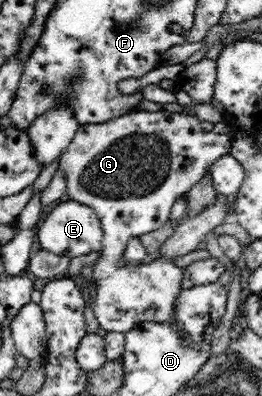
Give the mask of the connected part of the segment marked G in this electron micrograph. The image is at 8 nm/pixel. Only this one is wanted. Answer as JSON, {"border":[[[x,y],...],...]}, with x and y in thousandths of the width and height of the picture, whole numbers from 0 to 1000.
{"border":[[[527,275],[397,311],[302,318],[271,364],[225,394],[221,427],[240,432],[256,452],[248,492],[263,492],[267,508],[344,520],[393,576],[385,652],[355,672],[351,699],[370,742],[347,773],[385,828],[477,843],[538,816],[668,813],[668,760],[695,735],[706,674],[676,674],[664,664],[481,667],[473,639],[508,598],[592,583],[653,556],[649,538],[672,508],[706,497],[725,475],[786,444],[809,414],[866,386],[874,364],[863,341],[782,333],[771,308],[714,283],[573,283]]]}

